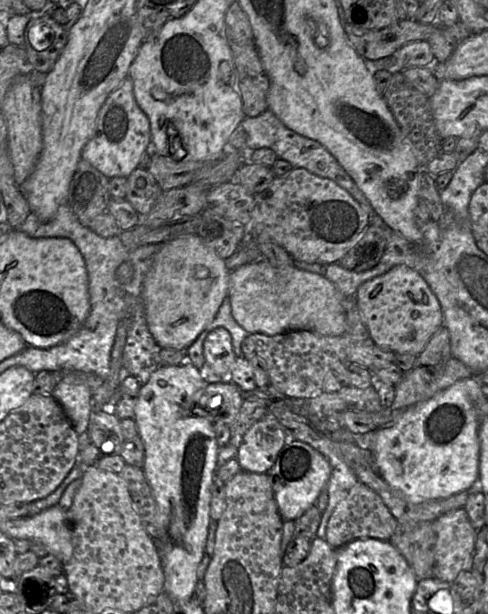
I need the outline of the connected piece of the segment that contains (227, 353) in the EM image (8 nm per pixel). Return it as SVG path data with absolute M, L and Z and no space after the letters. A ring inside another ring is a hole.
M218 327L208 333L203 346L206 364L221 377L230 377L237 356L227 329Z

